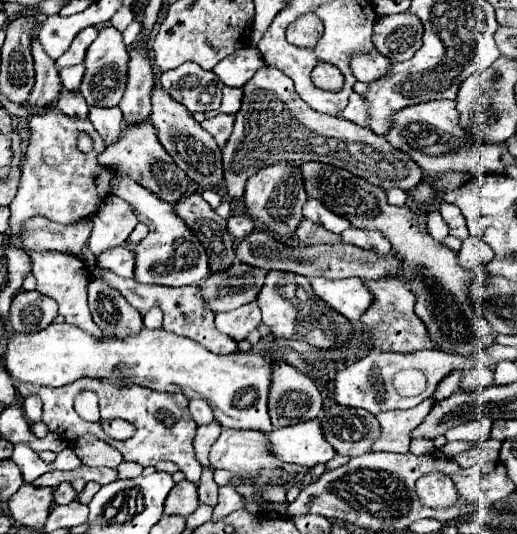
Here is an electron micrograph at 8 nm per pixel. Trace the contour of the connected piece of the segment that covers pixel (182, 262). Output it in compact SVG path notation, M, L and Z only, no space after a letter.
M118 169L112 171L112 195L126 199L134 211L138 221L148 225L148 235L134 247L136 263L134 263L134 279L138 283L156 283L168 287L192 285L200 283L208 275L208 257L196 235L188 229L188 225L174 213L170 203L156 199L150 191L144 191L132 177L124 175Z

